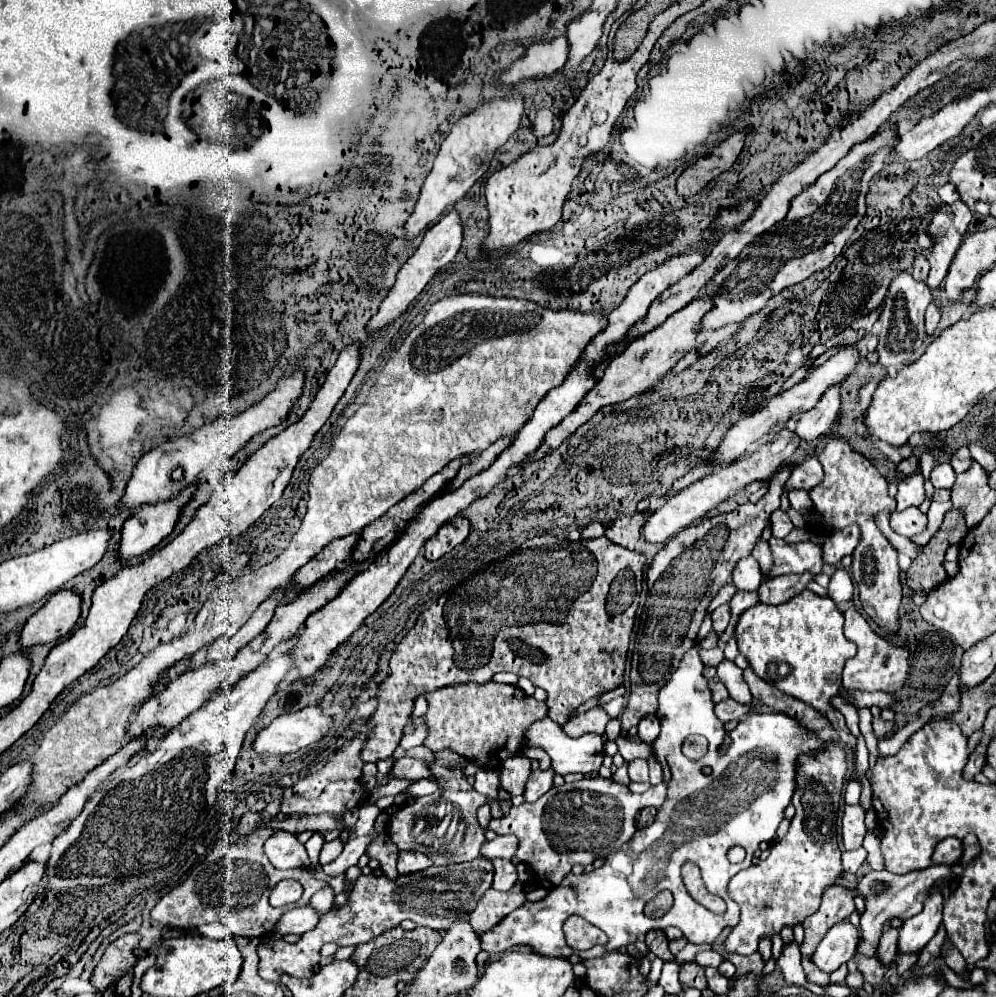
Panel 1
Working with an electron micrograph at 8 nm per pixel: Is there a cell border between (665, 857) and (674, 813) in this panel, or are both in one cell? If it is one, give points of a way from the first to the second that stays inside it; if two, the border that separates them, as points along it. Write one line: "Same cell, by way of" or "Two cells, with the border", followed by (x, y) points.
Same cell, by way of (668, 834)

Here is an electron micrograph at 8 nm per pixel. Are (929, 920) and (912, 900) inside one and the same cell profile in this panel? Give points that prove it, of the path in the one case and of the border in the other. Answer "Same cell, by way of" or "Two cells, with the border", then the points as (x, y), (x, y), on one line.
Two cells, with the border (903, 922), (922, 911), (924, 901), (927, 901), (927, 898), (931, 896), (931, 892), (941, 891)

